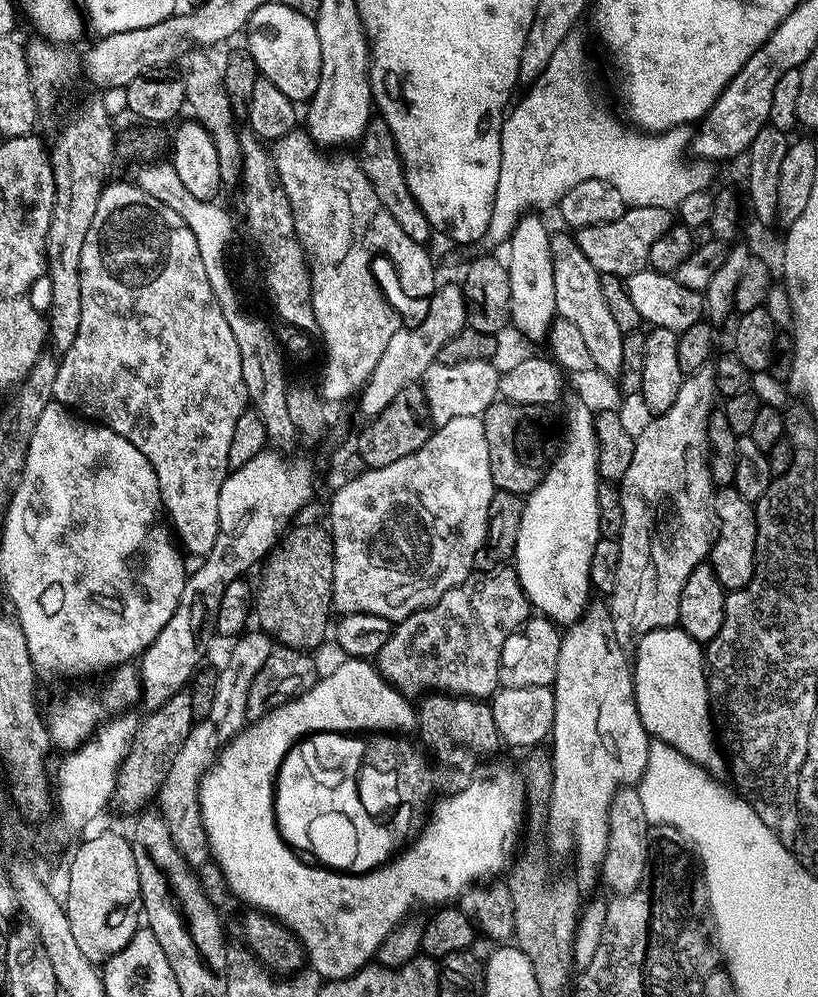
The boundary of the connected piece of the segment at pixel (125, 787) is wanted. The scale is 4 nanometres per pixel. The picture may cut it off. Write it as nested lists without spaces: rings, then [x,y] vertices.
[[[188,690],[174,694],[174,698],[170,698],[162,706],[149,711],[148,717],[139,721],[130,750],[118,770],[115,807],[120,807],[124,812],[137,811],[136,813],[139,813],[153,803],[166,774],[170,774],[170,766],[178,750],[182,750],[182,742],[186,742],[186,734],[190,734],[192,729],[194,721],[190,706],[191,697],[192,693]]]

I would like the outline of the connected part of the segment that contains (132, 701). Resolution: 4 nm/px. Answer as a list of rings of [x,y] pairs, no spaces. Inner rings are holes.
[[[135,663],[117,664],[111,669],[108,685],[104,688],[104,704],[95,700],[88,692],[80,688],[72,688],[65,696],[56,696],[43,709],[44,725],[48,727],[48,733],[52,739],[53,749],[61,748],[61,753],[74,752],[91,739],[96,730],[100,717],[105,715],[104,706],[110,710],[109,713],[120,714],[125,710],[132,710],[135,704],[139,705],[142,700],[142,689],[140,686],[140,674]],[[101,715],[101,716],[100,716]],[[98,716],[100,716],[98,718]]]

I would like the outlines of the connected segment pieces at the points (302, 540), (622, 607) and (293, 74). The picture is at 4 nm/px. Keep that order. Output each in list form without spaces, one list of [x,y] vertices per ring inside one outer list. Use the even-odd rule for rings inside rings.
[[[289,527],[268,553],[259,572],[260,581],[254,584],[254,620],[260,623],[257,624],[259,631],[272,637],[281,648],[313,650],[318,647],[324,640],[324,631],[327,633],[330,628],[328,612],[332,602],[332,553],[329,537],[325,533],[323,536],[316,528]]]
[[[705,366],[698,371],[691,373],[684,381],[680,383],[678,390],[678,398],[674,398],[674,406],[670,406],[670,410],[666,410],[660,416],[652,416],[649,424],[645,426],[636,436],[636,445],[634,446],[634,458],[630,458],[630,470],[626,470],[626,474],[618,482],[618,495],[622,502],[622,510],[624,511],[624,521],[622,522],[622,530],[618,537],[620,541],[620,557],[618,558],[618,574],[616,575],[616,585],[610,594],[610,611],[614,617],[616,625],[617,637],[626,639],[629,642],[635,641],[650,630],[658,630],[659,628],[673,627],[678,621],[678,602],[680,601],[680,591],[682,586],[686,586],[686,578],[690,574],[690,570],[694,570],[694,566],[705,563],[706,557],[710,552],[710,545],[714,539],[714,513],[712,511],[712,498],[714,495],[714,485],[712,482],[712,470],[709,464],[710,460],[710,441],[708,438],[708,426],[712,419],[714,405],[717,403],[716,383],[714,382],[714,374],[711,367]]]
[[[266,2],[250,14],[247,36],[246,47],[254,58],[257,73],[274,82],[274,86],[293,102],[311,100],[314,90],[318,90],[322,70],[322,50],[318,46],[318,30],[313,17],[298,14],[298,10],[290,10],[290,6],[282,2]]]

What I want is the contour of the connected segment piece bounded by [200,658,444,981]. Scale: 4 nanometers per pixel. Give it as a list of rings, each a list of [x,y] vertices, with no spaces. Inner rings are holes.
[[[344,658],[342,662],[333,670],[329,676],[321,675],[317,679],[316,685],[310,690],[306,690],[296,699],[286,702],[282,706],[278,706],[272,712],[268,712],[262,719],[249,723],[244,729],[232,739],[230,743],[220,751],[211,768],[205,772],[203,778],[200,779],[200,817],[204,823],[204,829],[208,835],[208,850],[211,859],[219,866],[224,881],[227,884],[227,891],[233,897],[240,899],[242,903],[248,904],[249,909],[257,912],[266,912],[269,916],[275,918],[279,923],[283,924],[293,936],[300,942],[301,948],[306,953],[307,963],[310,968],[317,971],[325,981],[344,980],[348,976],[353,976],[359,968],[365,967],[375,957],[378,946],[382,944],[386,938],[386,934],[390,934],[398,927],[405,919],[404,916],[411,908],[416,908],[419,904],[430,904],[430,906],[440,906],[440,896],[444,896],[444,892],[416,892],[416,876],[408,876],[408,868],[412,868],[412,864],[428,864],[428,856],[424,856],[424,860],[416,860],[416,856],[408,856],[408,860],[404,860],[404,864],[396,864],[396,892],[392,892],[392,900],[380,900],[380,888],[376,888],[376,884],[372,884],[372,880],[368,880],[368,874],[362,874],[361,877],[352,876],[349,871],[332,871],[324,869],[322,866],[314,865],[308,858],[307,849],[303,849],[303,855],[298,854],[298,858],[288,852],[288,848],[284,848],[284,844],[280,844],[280,836],[276,836],[276,829],[272,828],[272,800],[274,794],[270,787],[270,778],[274,777],[274,769],[279,765],[280,759],[284,759],[285,755],[290,751],[290,745],[296,740],[296,736],[300,733],[308,732],[308,728],[377,728],[382,731],[399,733],[400,728],[408,728],[417,723],[418,716],[412,708],[409,701],[397,692],[377,670],[375,663],[369,662],[367,659]]]

